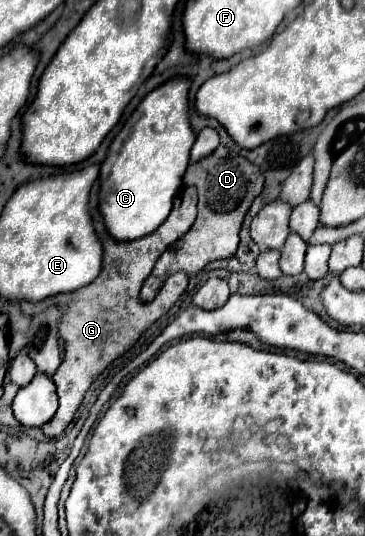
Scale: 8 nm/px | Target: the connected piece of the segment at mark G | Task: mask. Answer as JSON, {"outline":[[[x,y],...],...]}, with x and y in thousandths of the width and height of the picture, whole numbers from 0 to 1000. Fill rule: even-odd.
{"outline":[[[504,347],[477,369],[477,388],[455,407],[455,414],[433,429],[422,429],[422,437],[356,451],[312,448],[307,440],[296,440],[290,422],[279,422],[279,429],[268,433],[279,455],[290,459],[279,511],[258,526],[247,526],[247,534],[225,534],[225,541],[153,552],[148,556],[153,563],[137,563],[137,567],[181,571],[181,582],[164,597],[164,631],[175,634],[175,675],[164,679],[159,694],[142,701],[159,724],[164,761],[148,772],[148,780],[115,795],[126,817],[159,813],[197,787],[214,757],[230,746],[236,728],[263,709],[263,701],[279,698],[318,668],[345,660],[384,631],[389,616],[367,601],[367,582],[389,571],[378,563],[389,526],[416,507],[438,474],[466,455],[477,455],[499,437],[510,437],[510,429],[521,429],[521,422],[537,410],[537,381],[542,381],[537,351]]]}

